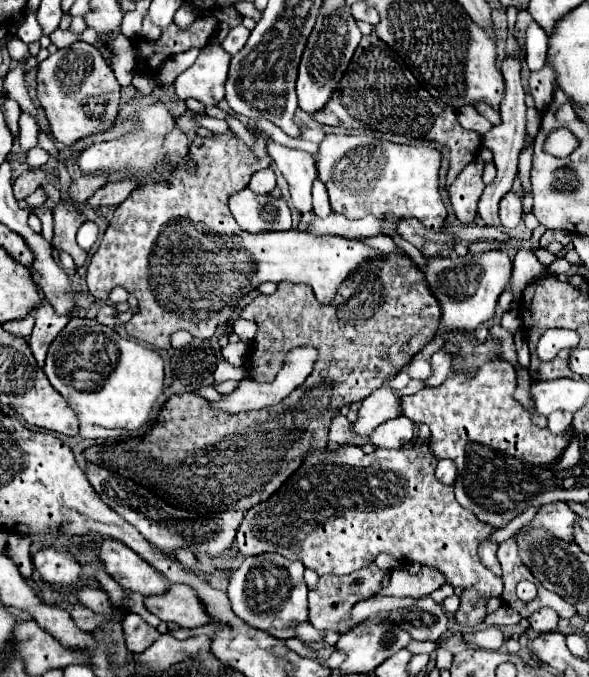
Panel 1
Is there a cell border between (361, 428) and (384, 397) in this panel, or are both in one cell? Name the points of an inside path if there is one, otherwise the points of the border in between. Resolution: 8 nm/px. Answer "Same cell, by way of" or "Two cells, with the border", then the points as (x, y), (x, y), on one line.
Same cell, by way of (370, 412)

